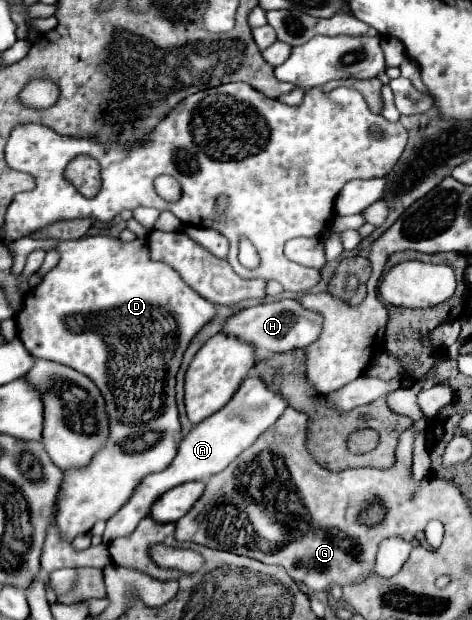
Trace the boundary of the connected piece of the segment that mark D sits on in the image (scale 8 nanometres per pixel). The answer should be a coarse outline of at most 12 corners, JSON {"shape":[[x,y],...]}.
{"shape":[[145,239],[60,241],[18,337],[84,373],[110,439],[72,541],[176,457],[176,373],[216,309]]}

